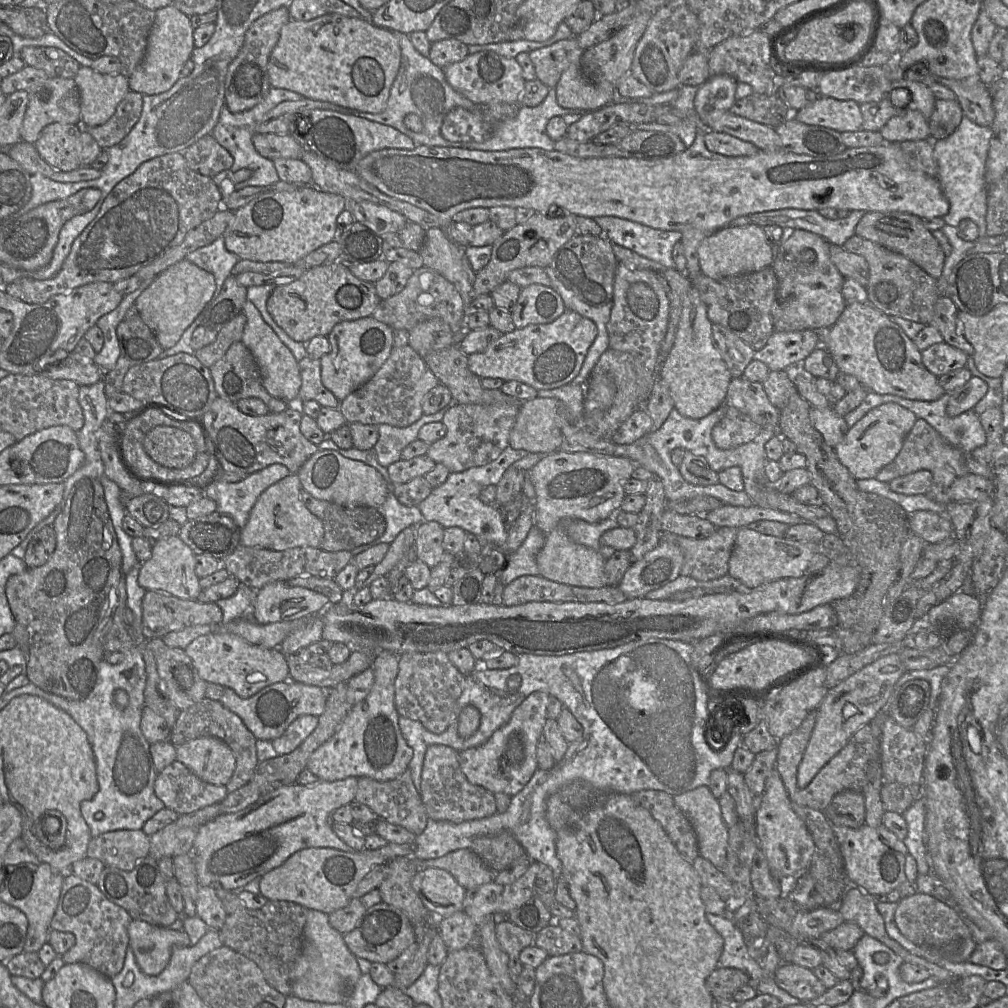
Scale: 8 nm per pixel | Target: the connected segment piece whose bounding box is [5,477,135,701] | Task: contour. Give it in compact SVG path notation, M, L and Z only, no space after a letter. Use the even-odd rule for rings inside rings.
M83 477L77 481L67 499L63 498L64 508L56 517L52 526L56 533L56 548L49 560L40 567L27 568L24 572L11 575L5 586L5 594L16 623L24 625L30 632L31 639L28 646L28 659L25 667L27 678L38 688L45 692L60 696L68 700L83 700L96 687L99 677L100 663L106 659L106 655L112 652L123 653L135 646L134 630L123 618L123 611L127 607L125 576L122 573L122 552L118 538L110 517L108 506L105 500L104 488L100 478Z

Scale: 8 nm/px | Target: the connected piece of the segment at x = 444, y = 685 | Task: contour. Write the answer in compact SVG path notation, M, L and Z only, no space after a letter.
M437 651L429 653L406 653L398 657L398 674L395 680L395 707L401 717L420 722L434 734L443 733L448 726L458 720L458 700L464 688L465 675L449 661L447 653Z

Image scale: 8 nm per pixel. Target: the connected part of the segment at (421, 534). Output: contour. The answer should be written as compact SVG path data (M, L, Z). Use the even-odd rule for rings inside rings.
M423 521L416 530L416 559L430 568L436 566L444 553L444 527L437 522Z

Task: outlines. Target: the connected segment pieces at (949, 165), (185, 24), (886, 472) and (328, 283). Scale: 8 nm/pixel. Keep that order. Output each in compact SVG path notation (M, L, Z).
M963 116L957 129L949 136L932 140L934 155L938 163L937 179L944 196L949 201L949 211L943 217L946 224L954 227L964 219L973 220L979 228L979 237L968 254L977 252L1005 252L1004 245L989 245L985 242L987 213L987 183L985 180L986 161L992 131Z
M173 4L156 10L144 59L133 74L128 77L130 90L143 95L156 95L171 89L181 78L184 64L191 59L195 48L193 33L194 28L191 25L190 17Z
M917 418L911 431L906 436L898 455L878 473L876 478L883 483L889 484L896 478L920 470L927 470L933 476L933 483L926 496L934 502L946 505L952 501L948 495L952 483L957 478L970 473L967 468L966 459L967 456L960 449L950 445L928 422Z
M338 261L309 268L292 283L275 286L267 310L290 338L306 344L314 337L327 336L340 322L371 316L380 302L374 283L356 278L349 266Z

